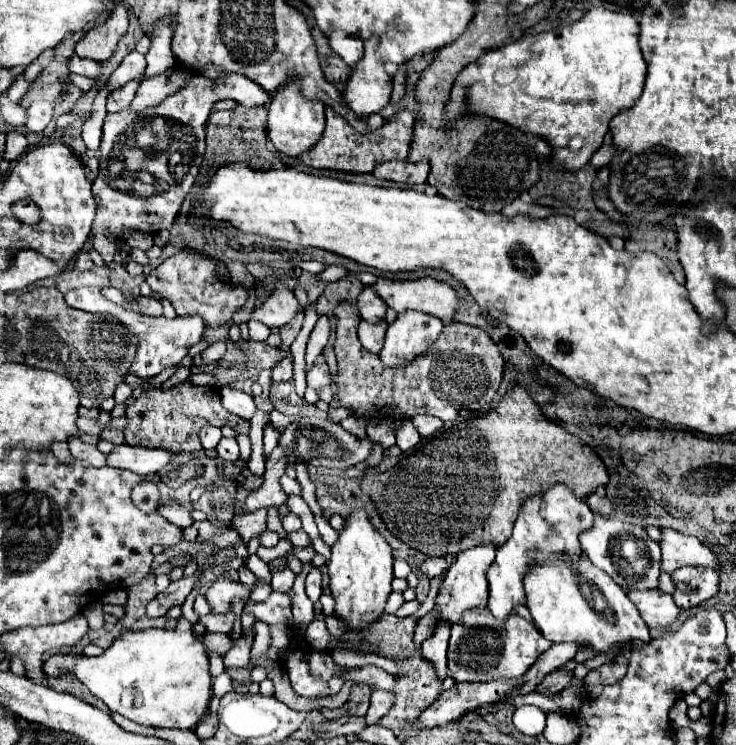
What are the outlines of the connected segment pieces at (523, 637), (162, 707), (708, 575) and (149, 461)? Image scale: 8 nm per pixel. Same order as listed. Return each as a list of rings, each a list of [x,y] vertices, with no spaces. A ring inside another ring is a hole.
[[[488,608],[478,612],[466,612],[462,624],[452,626],[448,646],[448,676],[454,682],[490,682],[490,680],[514,680],[526,674],[534,660],[552,646],[538,628],[520,616],[512,616],[506,622],[496,620]]]
[[[180,618],[176,630],[148,628],[118,636],[102,656],[54,654],[44,662],[48,676],[74,674],[112,712],[138,724],[156,728],[196,728],[206,716],[212,698],[212,676],[208,654],[194,638],[192,626]]]
[[[686,566],[680,568],[672,574],[674,582],[676,582],[676,592],[674,602],[680,610],[688,610],[694,606],[704,604],[706,600],[710,600],[714,594],[718,594],[718,584],[720,584],[720,574],[712,568],[694,568],[694,566]]]
[[[128,444],[114,446],[114,450],[106,456],[106,464],[114,468],[126,468],[138,474],[152,474],[166,468],[172,460],[172,452],[152,450],[152,448],[134,448]]]

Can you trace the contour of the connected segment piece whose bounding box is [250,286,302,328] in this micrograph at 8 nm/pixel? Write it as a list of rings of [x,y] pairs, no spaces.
[[[276,286],[276,290],[270,294],[270,298],[260,308],[254,308],[250,312],[250,318],[260,320],[268,328],[276,328],[276,326],[282,328],[282,326],[290,324],[290,320],[300,310],[302,310],[302,306],[294,298],[294,294],[284,286]]]

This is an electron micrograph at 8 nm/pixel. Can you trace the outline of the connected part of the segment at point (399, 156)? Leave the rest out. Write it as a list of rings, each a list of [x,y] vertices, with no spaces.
[[[326,108],[326,128],[320,138],[320,142],[304,152],[300,156],[304,166],[310,166],[314,170],[338,170],[338,172],[350,172],[350,174],[372,174],[374,166],[380,162],[390,160],[408,160],[410,142],[414,136],[414,114],[408,110],[402,110],[396,118],[388,120],[382,128],[374,130],[372,134],[356,134],[356,130],[338,116],[332,108]]]

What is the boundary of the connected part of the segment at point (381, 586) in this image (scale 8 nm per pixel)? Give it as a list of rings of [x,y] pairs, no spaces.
[[[352,510],[346,520],[344,530],[340,532],[338,544],[332,548],[332,558],[328,562],[330,590],[336,600],[334,616],[342,618],[350,630],[364,630],[370,622],[376,622],[386,612],[386,602],[392,592],[392,550],[388,542],[374,530],[366,512]]]

